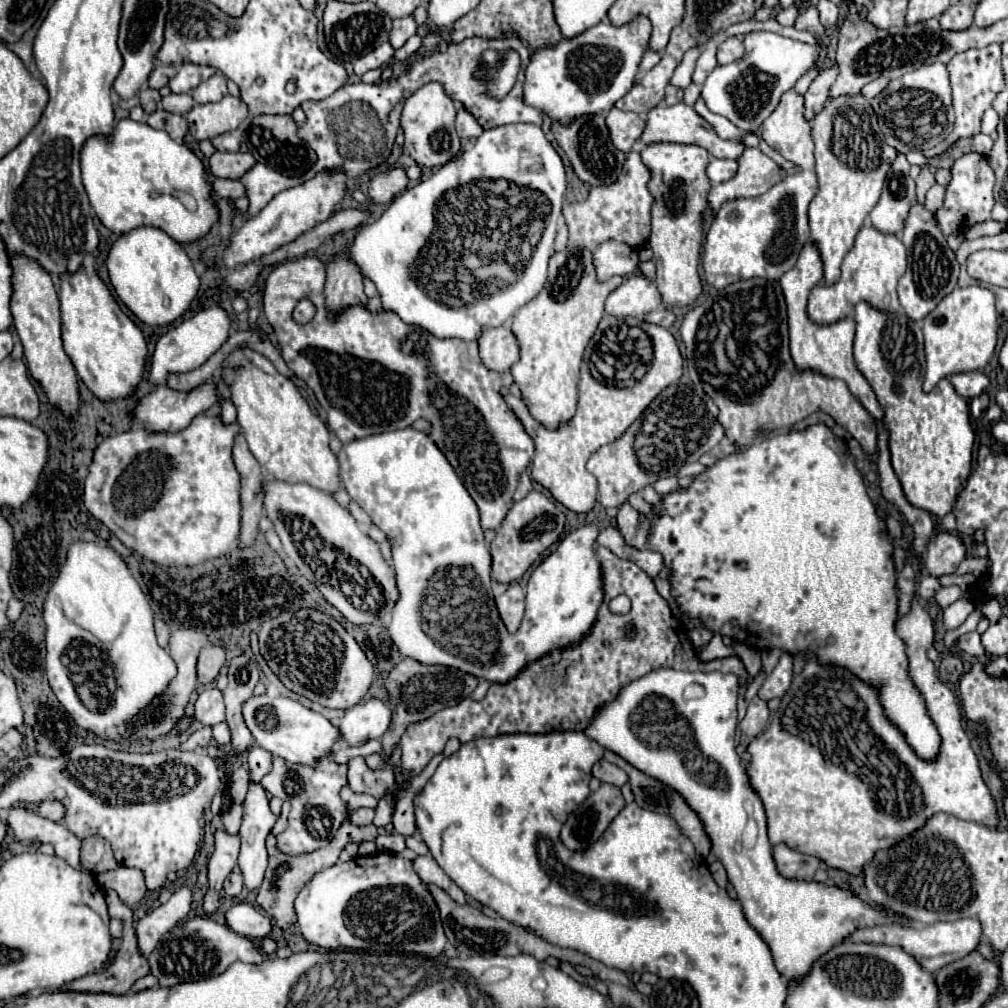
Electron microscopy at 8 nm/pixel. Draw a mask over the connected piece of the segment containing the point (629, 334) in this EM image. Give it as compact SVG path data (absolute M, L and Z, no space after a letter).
M605 315L601 319L601 327L599 333L593 337L593 343L589 347L589 351L595 347L597 339L609 329L609 327L617 327L617 337L623 339L621 343L621 351L631 351L631 353L639 353L639 365L645 367L645 375L631 387L617 387L617 385L605 385L603 381L595 379L589 371L589 365L583 363L581 365L581 379L579 379L579 403L577 403L577 413L573 415L573 419L569 419L567 423L561 423L557 429L547 429L545 425L537 423L527 405L523 403L523 399L513 397L513 395L505 395L507 405L511 405L511 409L515 411L515 415L519 417L519 421L523 423L523 427L527 429L529 437L535 441L535 457L533 457L533 467L531 467L531 475L537 483L541 483L545 489L551 491L551 495L565 505L567 509L575 511L575 513L587 513L593 509L595 501L597 501L597 481L595 477L585 469L585 463L589 459L589 455L593 451L597 451L601 445L607 445L611 441L615 441L615 437L621 437L623 431L643 413L643 409L667 387L673 385L675 381L679 381L681 371L683 371L683 357L679 353L679 347L673 339L673 335L659 325L651 325L645 323L645 319L641 317L625 317L625 319L617 319L613 315Z

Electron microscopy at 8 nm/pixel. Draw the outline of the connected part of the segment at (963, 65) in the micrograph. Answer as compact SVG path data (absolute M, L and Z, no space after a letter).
M997 43L987 45L983 49L969 49L965 53L955 55L949 65L949 75L951 75L951 87L953 87L953 109L955 109L955 125L953 131L945 141L935 145L933 149L927 149L923 155L925 157L935 157L941 155L951 143L955 143L961 137L971 137L979 133L981 127L981 117L983 113L991 107L995 95L1005 89L1005 73L1001 67L1001 47Z

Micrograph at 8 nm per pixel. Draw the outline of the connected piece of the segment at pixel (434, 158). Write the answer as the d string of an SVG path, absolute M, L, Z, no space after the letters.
M441 83L423 85L405 101L401 129L405 133L403 149L423 167L441 167L459 153L461 145L455 133L455 105Z

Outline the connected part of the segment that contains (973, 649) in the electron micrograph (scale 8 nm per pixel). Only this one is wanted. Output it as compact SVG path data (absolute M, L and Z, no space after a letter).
M971 631L971 633L965 633L959 637L959 647L973 655L973 657L983 657L985 655L985 647L981 643L981 635L977 631Z

